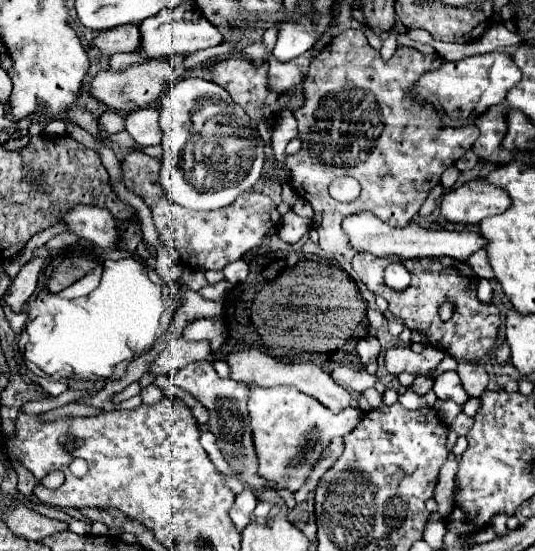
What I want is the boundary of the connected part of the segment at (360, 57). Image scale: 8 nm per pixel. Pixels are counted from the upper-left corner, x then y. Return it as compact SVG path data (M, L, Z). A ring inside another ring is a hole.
M362 30L342 32L312 60L308 76L304 78L304 86L308 86L306 102L304 108L296 112L302 150L294 156L288 156L286 168L292 174L292 186L298 196L304 198L314 210L312 228L318 232L318 244L324 252L340 254L346 262L352 262L358 252L350 248L348 236L342 232L340 222L344 220L344 216L358 210L370 210L376 218L390 226L406 226L424 204L432 186L436 182L440 184L442 172L450 164L460 160L462 154L476 142L478 128L440 128L438 112L432 112L428 104L416 104L412 100L412 94L408 94L408 88L416 82L416 78L420 78L420 74L438 68L440 64L442 58L438 54L426 56L414 48L404 46L398 48L390 60L382 60L380 52L376 52L368 44ZM338 176L352 176L360 182L362 192L354 202L342 204L330 198L328 186Z

